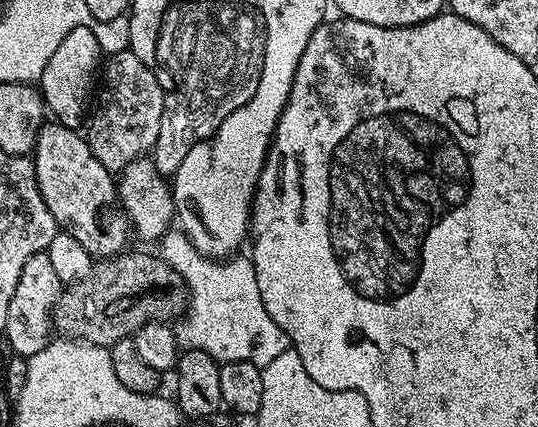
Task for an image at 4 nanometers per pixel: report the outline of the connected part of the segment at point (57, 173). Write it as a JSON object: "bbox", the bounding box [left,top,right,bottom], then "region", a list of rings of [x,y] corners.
{"bbox":[30,122,130,257],"region":[[[45,122],[40,128],[30,159],[36,168],[38,190],[46,202],[50,214],[54,214],[57,225],[63,231],[74,234],[74,238],[78,238],[78,242],[82,242],[82,246],[92,257],[119,256],[129,247],[130,225],[128,215],[124,213],[120,202],[117,181],[114,179],[113,173],[108,172],[106,166],[102,166],[102,162],[98,162],[98,158],[94,158],[87,139],[77,129],[67,128],[55,122]]]}

